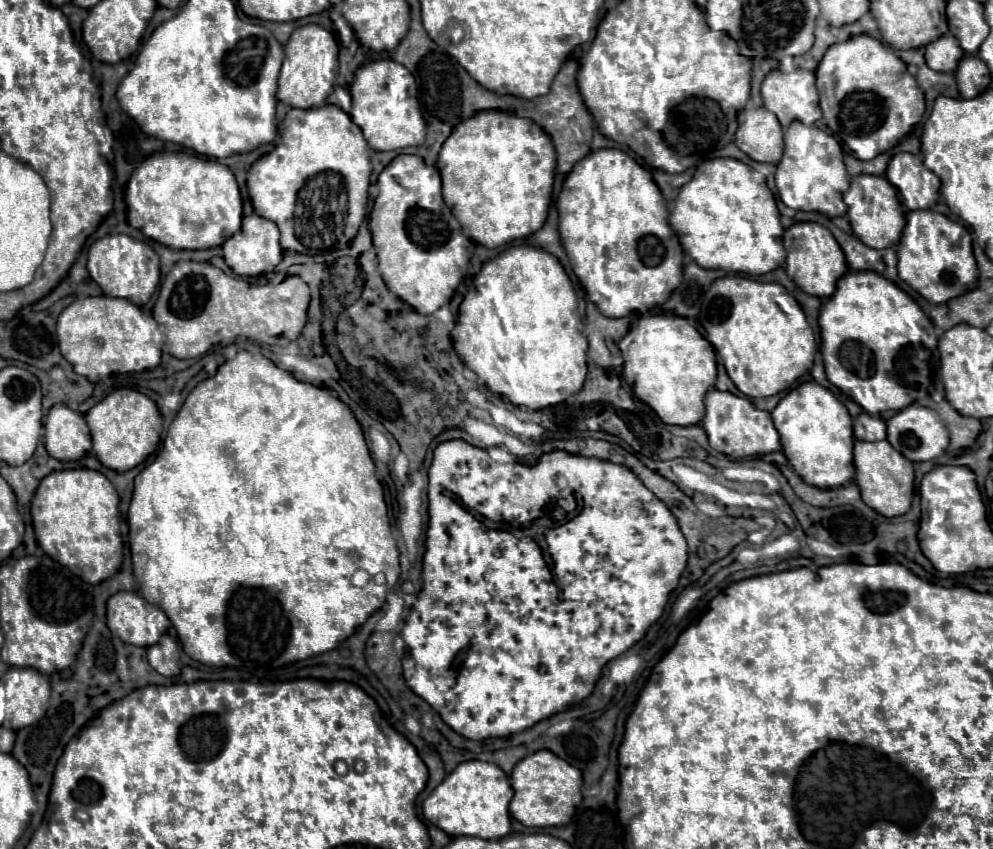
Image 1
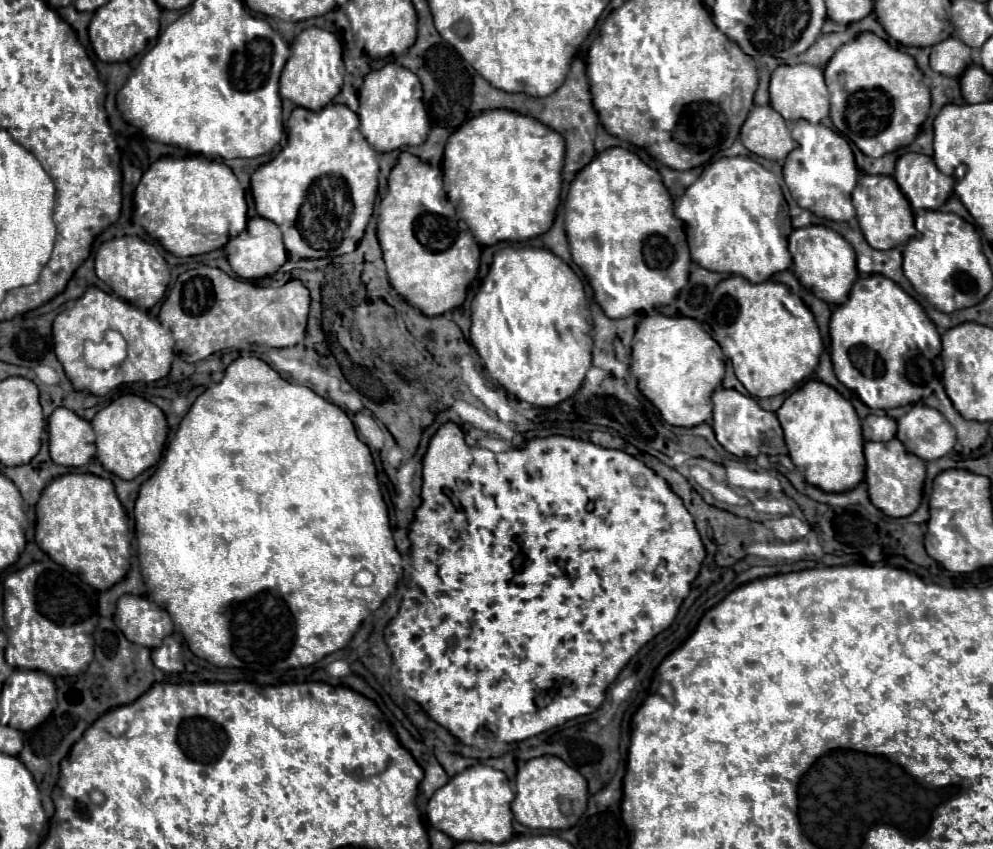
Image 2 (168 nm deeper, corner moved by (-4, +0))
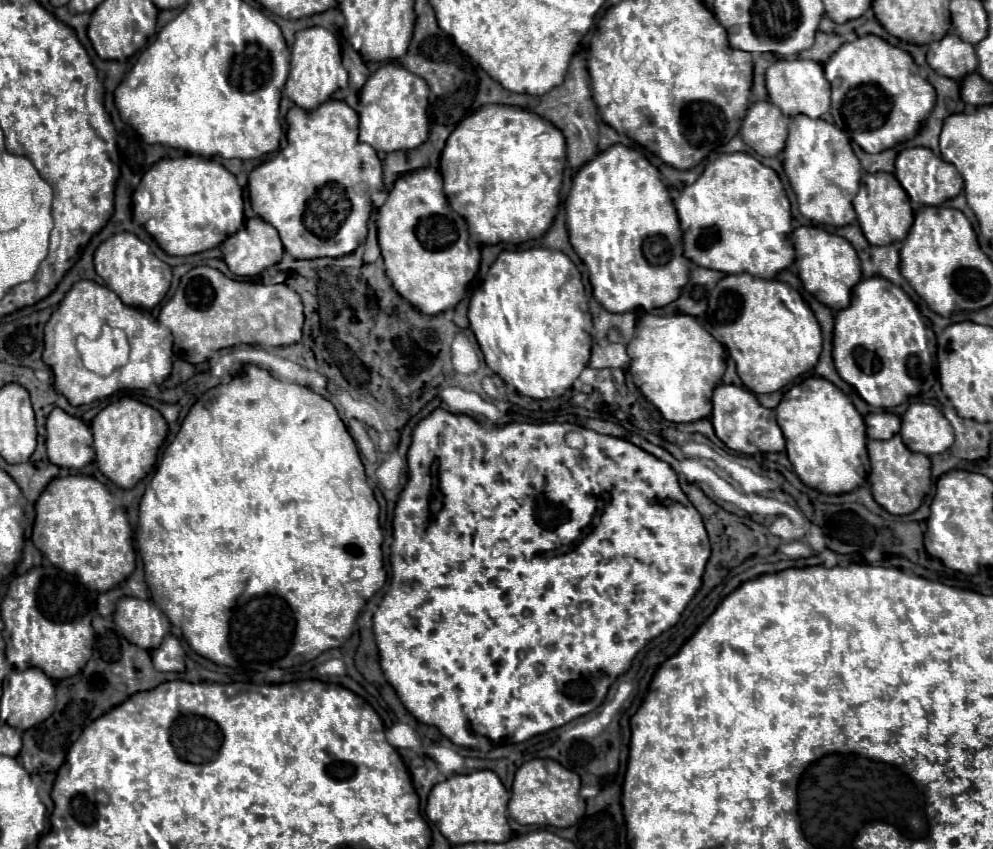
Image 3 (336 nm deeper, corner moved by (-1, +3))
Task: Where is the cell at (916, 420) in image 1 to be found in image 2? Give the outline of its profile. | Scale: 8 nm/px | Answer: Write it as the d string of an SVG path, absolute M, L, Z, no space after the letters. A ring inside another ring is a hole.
M913 405L897 425L897 439L909 453L923 461L945 457L955 445L955 429L951 423L927 405Z

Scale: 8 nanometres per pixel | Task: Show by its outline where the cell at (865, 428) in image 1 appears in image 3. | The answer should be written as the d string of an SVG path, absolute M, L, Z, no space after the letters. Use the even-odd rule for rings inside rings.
M872 412L864 416L868 438L876 440L890 440L894 434L898 434L900 428L900 416L892 412Z

